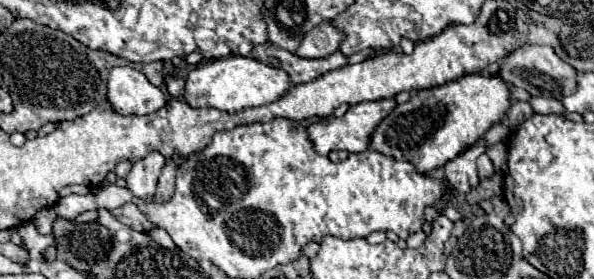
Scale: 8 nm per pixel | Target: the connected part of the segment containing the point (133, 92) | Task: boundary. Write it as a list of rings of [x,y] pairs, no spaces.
[[[113,67],[107,81],[107,101],[119,115],[149,115],[165,107],[165,95],[131,67]]]

